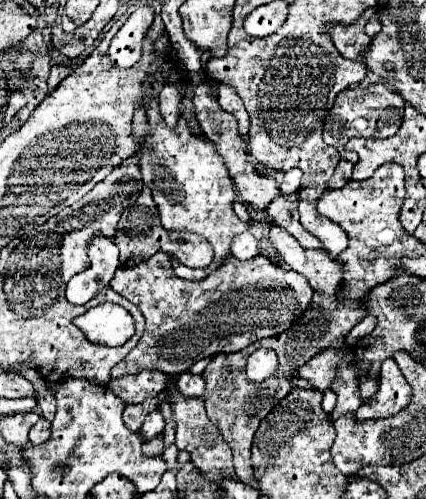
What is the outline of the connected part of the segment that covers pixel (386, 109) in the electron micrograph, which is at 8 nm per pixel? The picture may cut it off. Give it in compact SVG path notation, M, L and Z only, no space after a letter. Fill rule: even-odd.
M385 85L373 89L345 89L337 95L333 109L329 111L323 127L323 139L339 153L345 151L345 143L351 137L391 137L403 123L405 99Z

